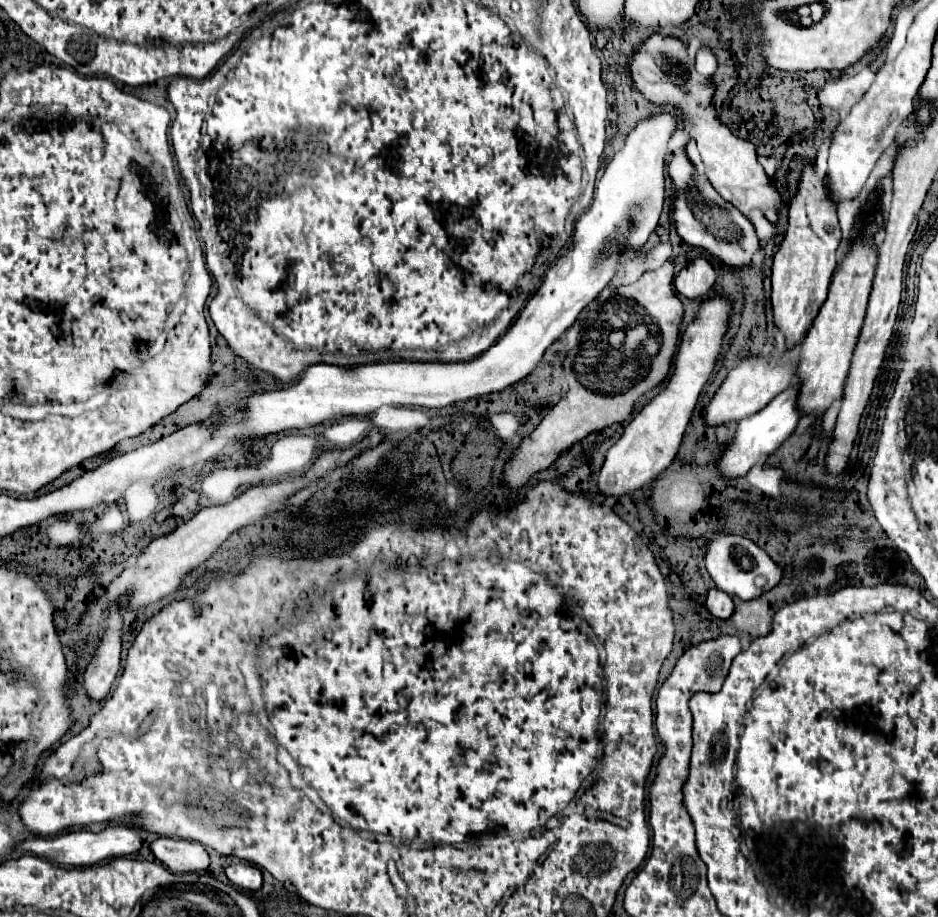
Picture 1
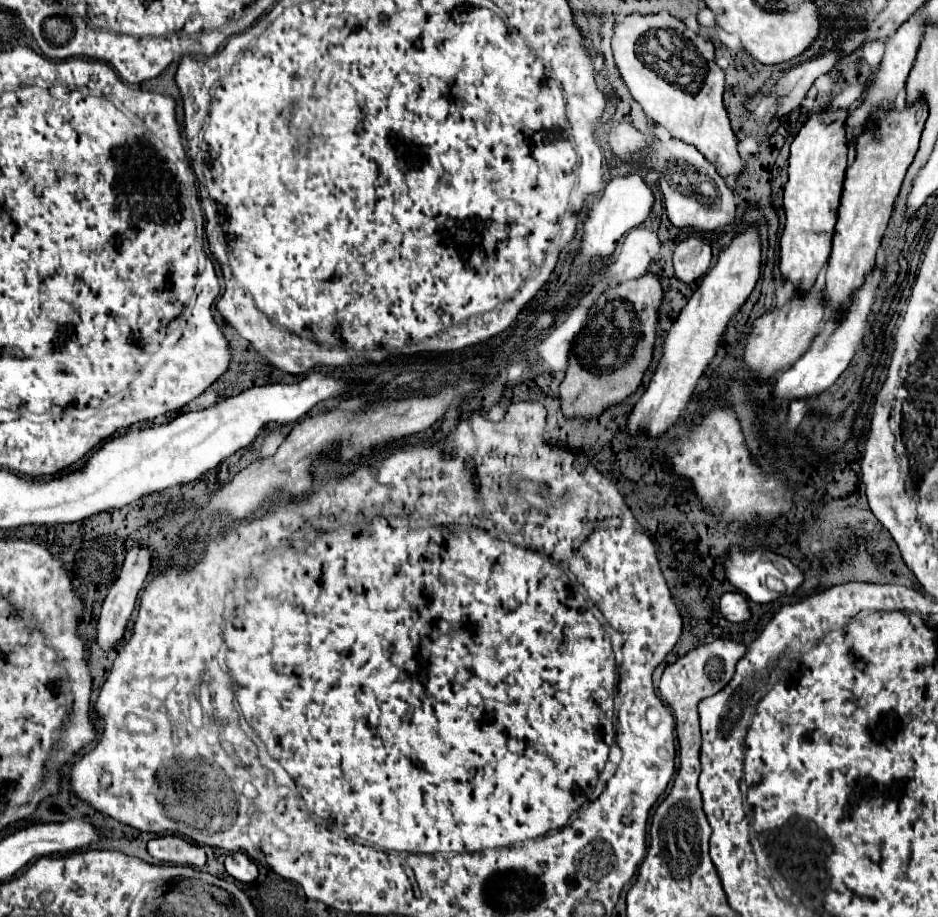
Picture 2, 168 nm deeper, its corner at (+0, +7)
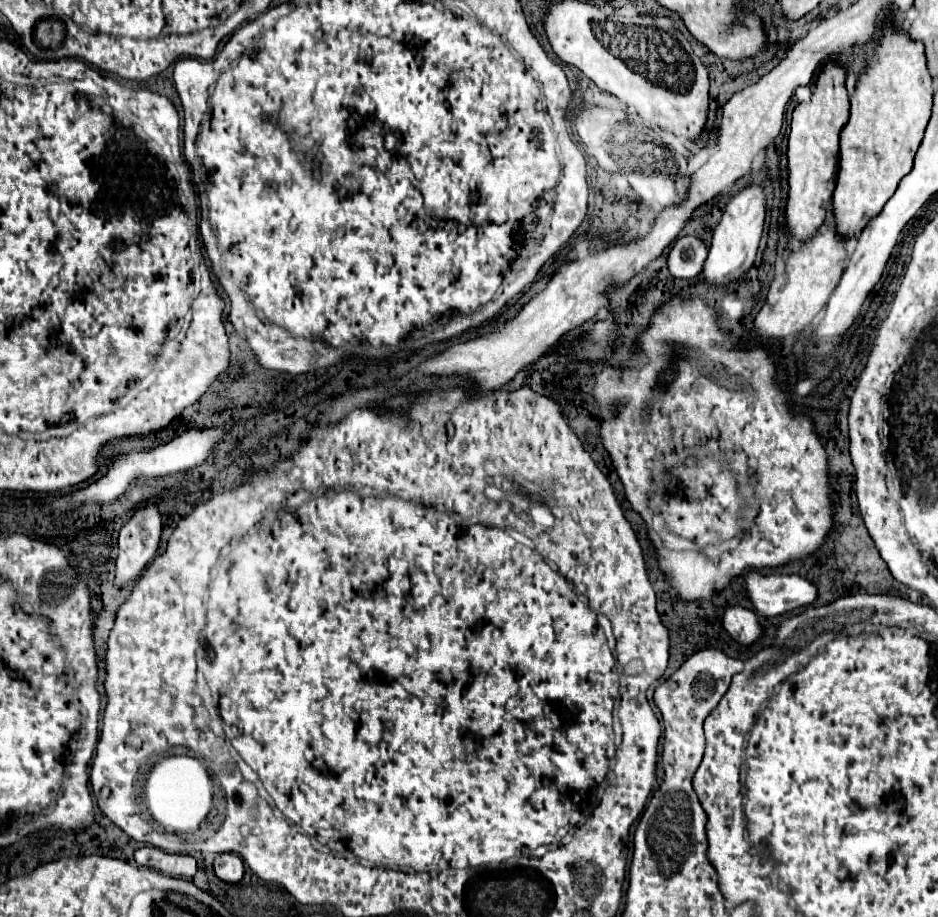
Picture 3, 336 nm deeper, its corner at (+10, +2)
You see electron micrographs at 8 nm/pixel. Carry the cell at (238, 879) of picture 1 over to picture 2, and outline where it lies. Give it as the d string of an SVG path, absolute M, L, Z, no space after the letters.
M230 853L224 861L228 875L232 875L240 883L252 883L258 877L256 863L246 853Z

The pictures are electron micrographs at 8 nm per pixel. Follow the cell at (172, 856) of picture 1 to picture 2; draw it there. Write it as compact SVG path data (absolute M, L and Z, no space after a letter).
M154 837L148 841L148 853L158 859L160 863L172 863L172 865L186 865L200 869L206 863L206 853L200 845L188 843L180 837Z

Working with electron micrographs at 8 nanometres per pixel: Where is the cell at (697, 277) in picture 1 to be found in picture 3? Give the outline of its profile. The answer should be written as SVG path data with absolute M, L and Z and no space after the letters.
M682 236L674 242L668 254L668 270L674 278L696 278L702 272L702 264L708 250L702 240L694 236Z

